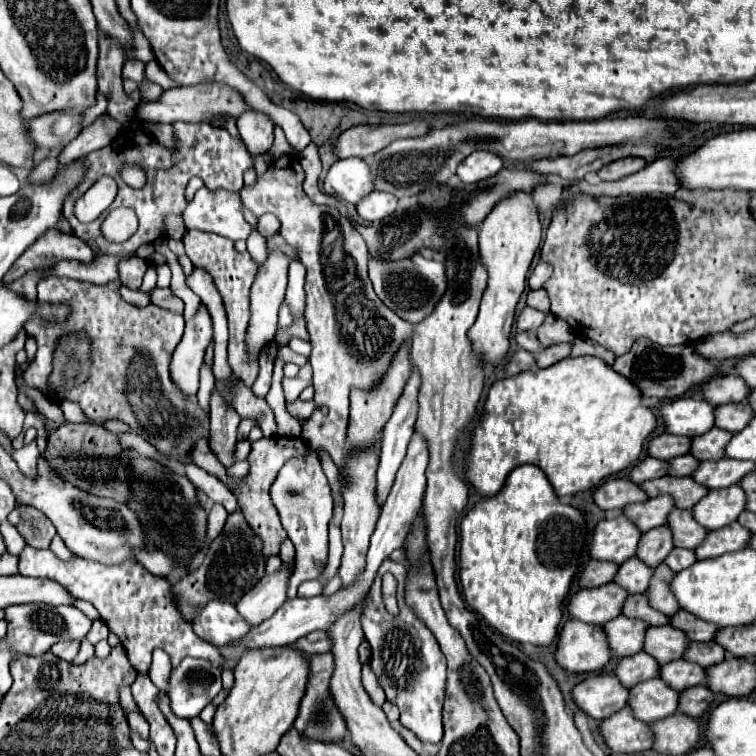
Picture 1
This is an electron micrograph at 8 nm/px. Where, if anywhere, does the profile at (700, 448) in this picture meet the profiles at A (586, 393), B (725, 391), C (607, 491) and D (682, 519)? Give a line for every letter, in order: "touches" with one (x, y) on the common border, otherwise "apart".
A: apart
B: apart
C: apart
D: apart

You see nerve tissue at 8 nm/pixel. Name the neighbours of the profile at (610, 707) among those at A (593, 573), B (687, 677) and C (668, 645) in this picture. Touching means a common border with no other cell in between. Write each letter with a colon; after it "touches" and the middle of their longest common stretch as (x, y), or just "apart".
A: apart
B: apart
C: apart

